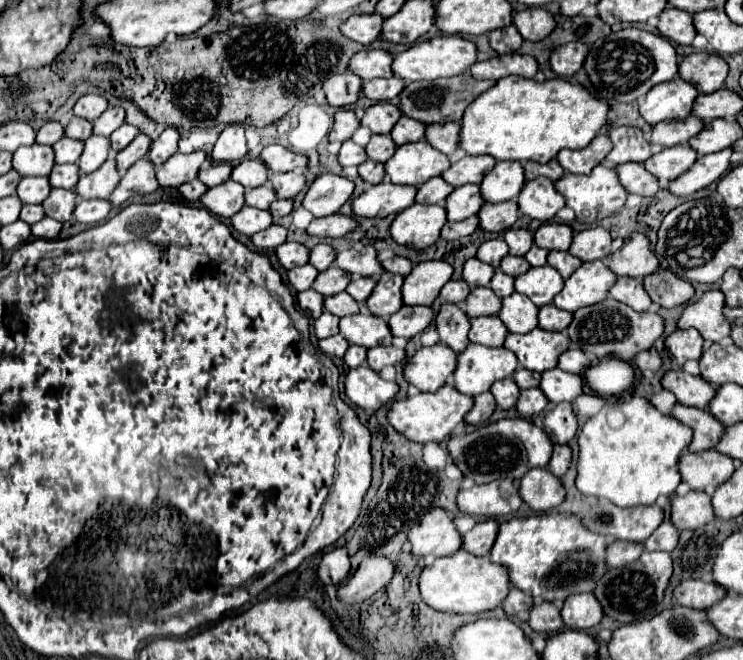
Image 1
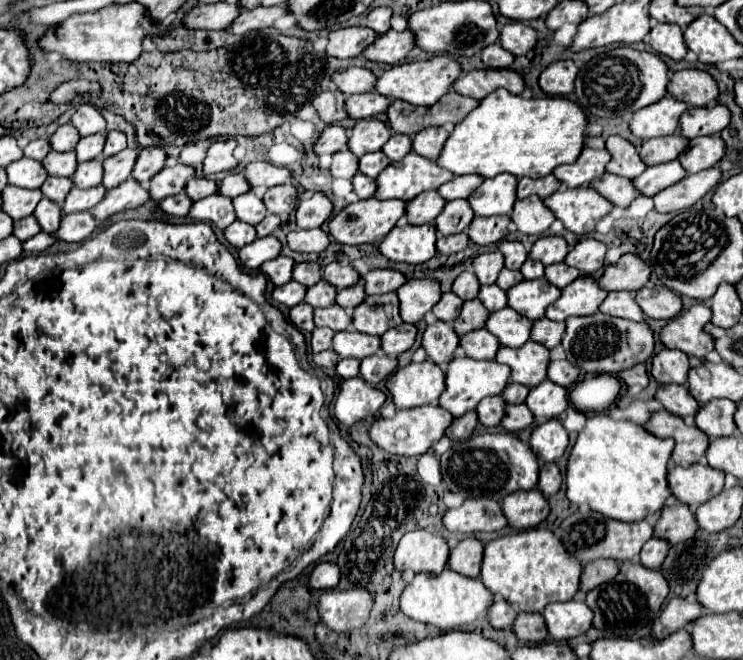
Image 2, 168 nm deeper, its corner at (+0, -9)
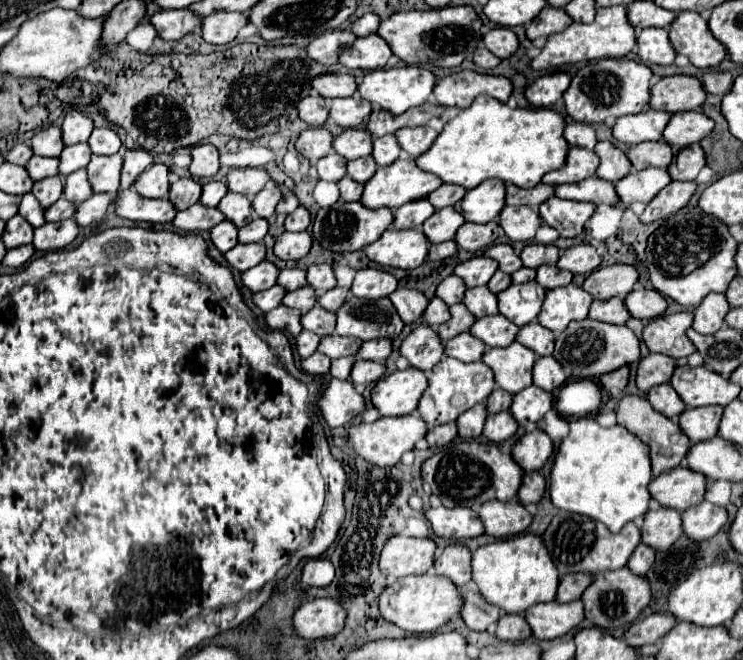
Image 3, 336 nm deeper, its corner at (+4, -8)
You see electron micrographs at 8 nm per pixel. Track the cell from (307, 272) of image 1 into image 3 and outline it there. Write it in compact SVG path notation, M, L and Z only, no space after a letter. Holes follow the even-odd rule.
M274 285L272 289L266 289L266 291L260 291L260 293L254 293L254 303L256 303L264 313L268 313L268 311L276 309L276 307L282 303L282 299L284 299L286 293L288 293L286 289L280 289L278 285Z

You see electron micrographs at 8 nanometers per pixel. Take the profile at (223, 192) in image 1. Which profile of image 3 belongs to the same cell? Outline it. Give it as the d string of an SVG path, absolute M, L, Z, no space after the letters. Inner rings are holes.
M196 203L184 211L178 211L172 225L178 231L192 233L192 231L208 231L222 221L224 221L224 215L220 213L218 207L206 207L206 205Z

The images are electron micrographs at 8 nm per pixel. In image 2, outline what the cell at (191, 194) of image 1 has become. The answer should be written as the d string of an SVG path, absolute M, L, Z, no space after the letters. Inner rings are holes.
M180 192L180 194L176 194L176 196L170 196L170 198L164 198L164 200L160 202L160 210L162 210L164 214L176 216L176 218L186 216L188 210L190 210L190 206L192 206L192 200L190 200L184 192Z

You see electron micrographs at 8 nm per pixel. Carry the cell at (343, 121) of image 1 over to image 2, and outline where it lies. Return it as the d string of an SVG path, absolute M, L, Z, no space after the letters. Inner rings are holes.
M326 126L322 130L322 134L318 136L316 144L314 144L314 154L334 154L338 150L346 150L346 130L342 126Z

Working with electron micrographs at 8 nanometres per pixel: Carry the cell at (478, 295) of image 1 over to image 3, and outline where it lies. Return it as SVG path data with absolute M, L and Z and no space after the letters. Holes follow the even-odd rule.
M464 303L452 305L450 307L450 313L452 313L452 319L448 323L444 323L444 325L438 327L438 335L440 335L442 341L448 341L448 339L452 339L452 337L468 331L470 325L476 321L476 317L472 317L468 313L468 309L466 309Z

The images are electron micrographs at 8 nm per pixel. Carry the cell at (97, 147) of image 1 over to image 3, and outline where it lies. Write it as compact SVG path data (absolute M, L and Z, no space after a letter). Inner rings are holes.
M78 169L76 173L70 173L64 181L64 197L72 203L82 203L92 195L92 187L88 185L88 173L86 169Z

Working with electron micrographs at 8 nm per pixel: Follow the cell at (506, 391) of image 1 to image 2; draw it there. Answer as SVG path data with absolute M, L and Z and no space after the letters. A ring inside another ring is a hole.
M500 396L496 398L484 398L484 402L480 402L480 406L476 406L476 414L478 414L478 422L482 426L496 426L504 414L504 400Z

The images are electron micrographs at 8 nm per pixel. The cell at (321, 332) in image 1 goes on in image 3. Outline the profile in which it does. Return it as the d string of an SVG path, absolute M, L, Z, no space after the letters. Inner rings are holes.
M302 331L302 333L296 337L296 349L298 349L298 353L300 353L302 359L310 357L310 355L316 351L318 343L320 343L320 337L316 337L316 333Z

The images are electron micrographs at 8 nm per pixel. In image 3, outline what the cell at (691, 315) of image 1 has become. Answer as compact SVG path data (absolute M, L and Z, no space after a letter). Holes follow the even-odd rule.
M692 311L664 315L646 325L642 339L654 353L664 353L674 359L684 359L696 353L696 345L686 337L686 329L692 325Z

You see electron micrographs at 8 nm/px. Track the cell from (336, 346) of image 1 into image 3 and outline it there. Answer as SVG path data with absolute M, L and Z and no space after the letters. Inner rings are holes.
M316 351L314 355L310 355L308 359L302 361L302 369L310 375L324 375L330 371L330 359L324 353Z

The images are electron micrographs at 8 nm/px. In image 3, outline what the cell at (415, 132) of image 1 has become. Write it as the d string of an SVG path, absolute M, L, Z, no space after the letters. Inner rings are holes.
M384 135L374 139L374 151L372 157L378 165L390 165L400 157L400 145L394 135Z

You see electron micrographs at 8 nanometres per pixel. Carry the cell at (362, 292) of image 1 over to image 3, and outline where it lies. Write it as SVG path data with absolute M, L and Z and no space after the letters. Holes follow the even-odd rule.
M334 287L334 289L326 291L324 295L320 295L318 303L328 311L336 311L336 309L340 309L340 305L344 305L346 297L348 297L348 289L346 287Z

